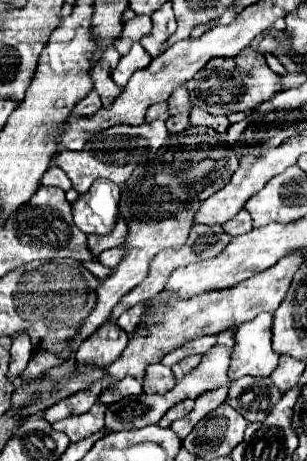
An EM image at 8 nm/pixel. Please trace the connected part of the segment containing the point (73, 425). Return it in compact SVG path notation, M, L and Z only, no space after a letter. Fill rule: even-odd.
M96 402L88 412L78 414L78 416L68 416L60 422L54 422L52 426L60 432L64 432L72 442L78 442L94 432L98 432L104 426L104 414L106 414L106 406Z

